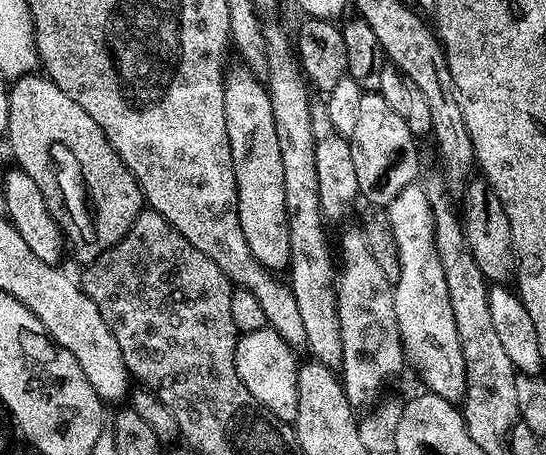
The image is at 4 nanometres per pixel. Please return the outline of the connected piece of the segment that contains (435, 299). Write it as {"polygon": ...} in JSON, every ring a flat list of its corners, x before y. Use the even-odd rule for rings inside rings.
{"polygon":[[423,184,406,187,386,208,400,260,400,277,392,291,400,339,409,360,424,371,427,388,446,401,459,402,464,395,466,367,462,359,462,343,458,343,454,310,450,308,450,294,446,292,446,275,442,263,438,263,438,251,434,247,432,208]]}

